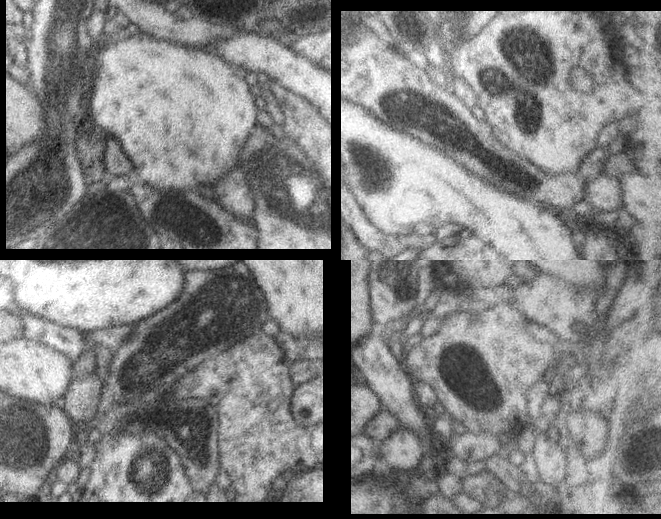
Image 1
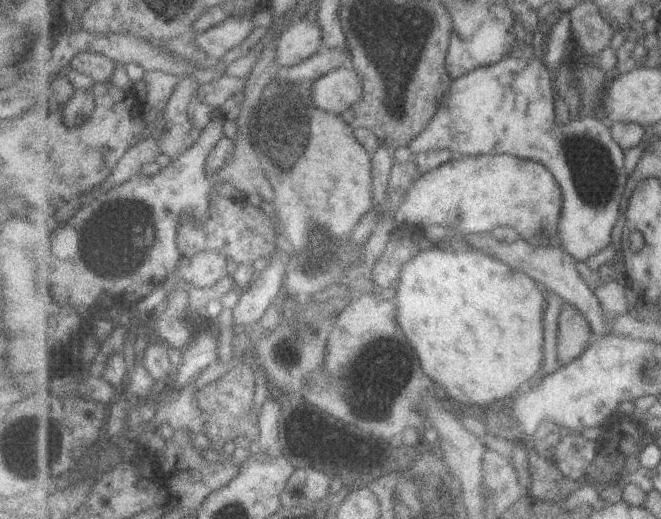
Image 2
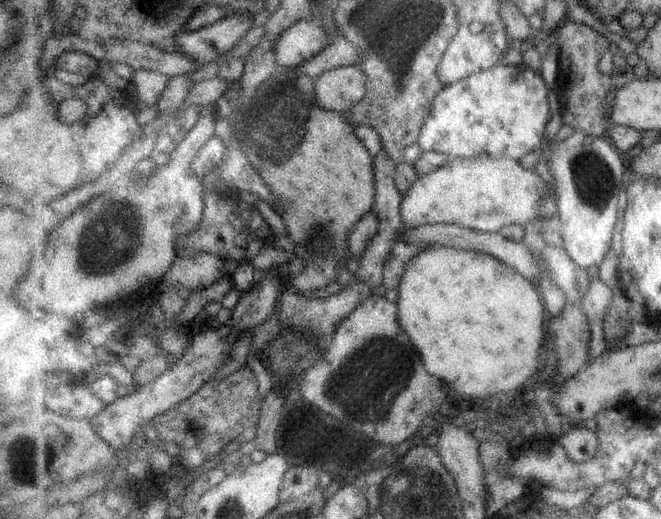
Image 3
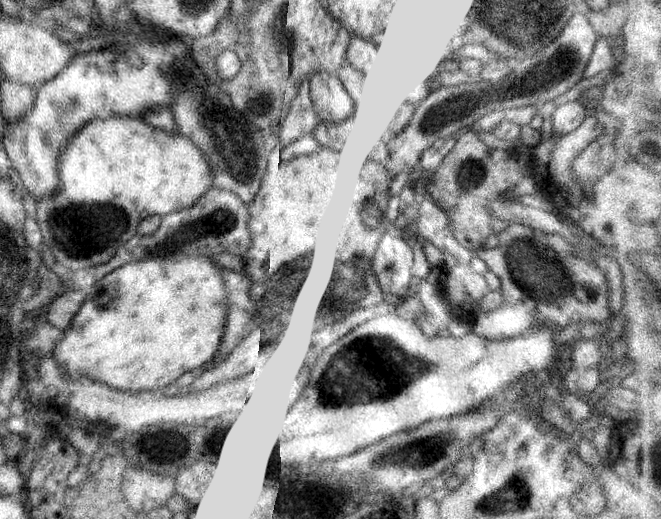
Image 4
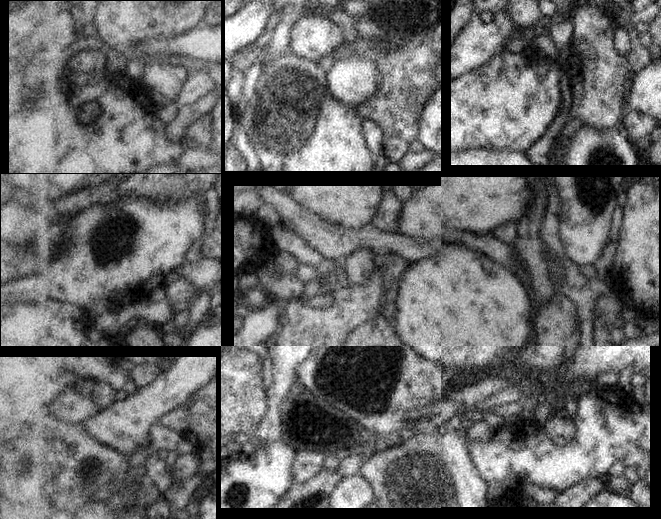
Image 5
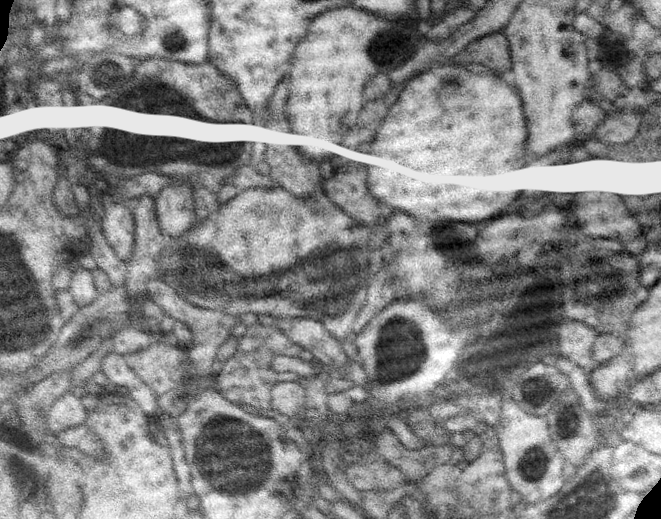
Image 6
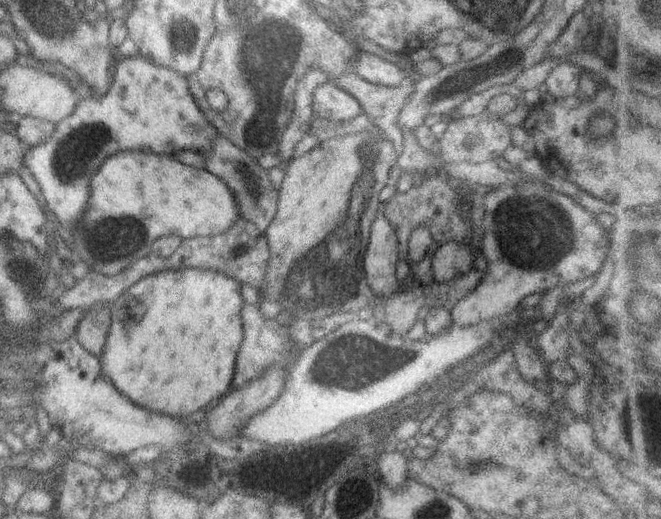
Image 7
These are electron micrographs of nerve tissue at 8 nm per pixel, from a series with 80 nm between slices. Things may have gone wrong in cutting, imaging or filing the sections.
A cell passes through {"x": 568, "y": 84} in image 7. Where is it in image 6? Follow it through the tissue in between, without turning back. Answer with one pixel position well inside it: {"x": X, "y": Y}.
{"x": 69, "y": 409}

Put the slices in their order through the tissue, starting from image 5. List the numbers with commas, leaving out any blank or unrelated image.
5, 3, 2, 6, 7, 4, 1

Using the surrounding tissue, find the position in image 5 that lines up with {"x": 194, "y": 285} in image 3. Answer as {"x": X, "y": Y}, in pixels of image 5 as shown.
{"x": 197, "y": 284}

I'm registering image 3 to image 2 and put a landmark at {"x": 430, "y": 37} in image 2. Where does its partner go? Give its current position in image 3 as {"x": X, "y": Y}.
{"x": 430, "y": 39}

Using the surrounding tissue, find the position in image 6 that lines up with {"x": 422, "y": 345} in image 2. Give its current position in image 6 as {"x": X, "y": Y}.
{"x": 444, "y": 211}

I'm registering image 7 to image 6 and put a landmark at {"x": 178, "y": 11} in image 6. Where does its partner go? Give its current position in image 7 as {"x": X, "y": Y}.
{"x": 157, "y": 29}

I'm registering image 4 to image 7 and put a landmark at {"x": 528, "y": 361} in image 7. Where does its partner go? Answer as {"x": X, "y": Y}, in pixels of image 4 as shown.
{"x": 549, "y": 399}

